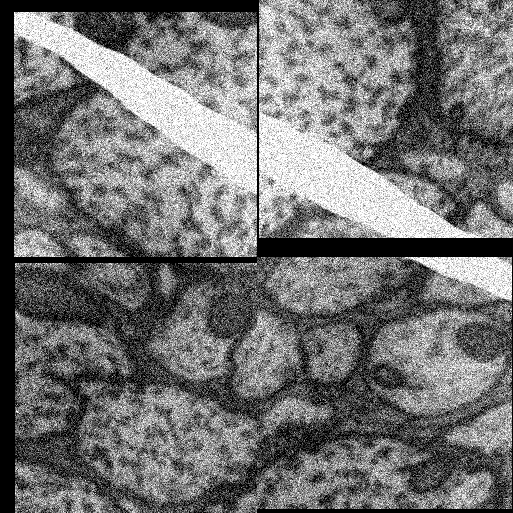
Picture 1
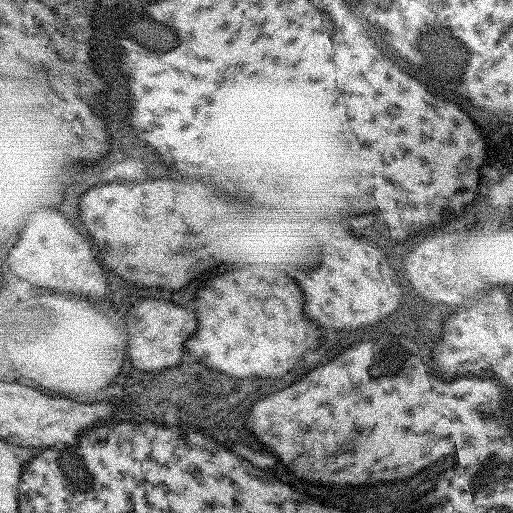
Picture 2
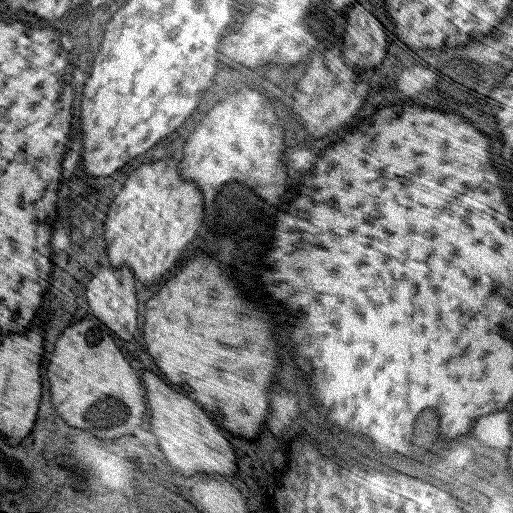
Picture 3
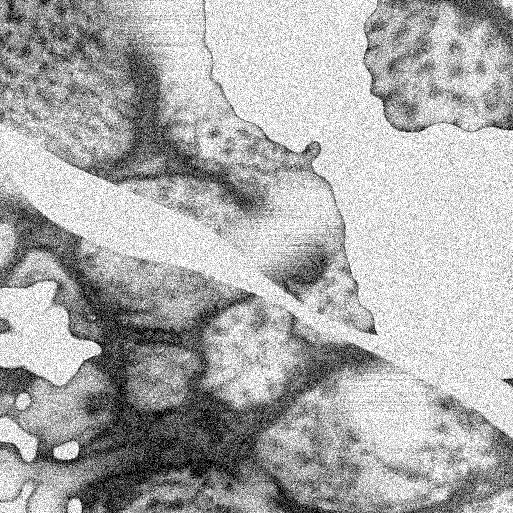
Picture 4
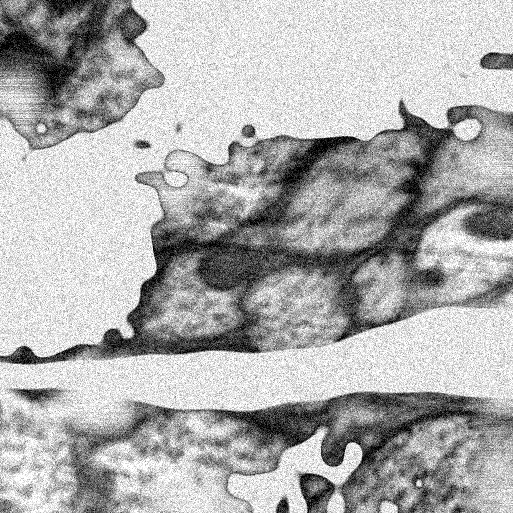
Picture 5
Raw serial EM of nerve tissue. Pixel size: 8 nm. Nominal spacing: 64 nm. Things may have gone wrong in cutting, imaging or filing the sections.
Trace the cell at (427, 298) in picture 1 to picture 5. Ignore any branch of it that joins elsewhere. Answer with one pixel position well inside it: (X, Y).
(463, 169)

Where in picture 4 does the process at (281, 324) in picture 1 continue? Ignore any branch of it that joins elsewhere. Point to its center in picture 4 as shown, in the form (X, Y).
(246, 368)

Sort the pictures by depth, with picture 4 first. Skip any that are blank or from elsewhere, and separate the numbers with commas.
4, 2, 3, 5, 1

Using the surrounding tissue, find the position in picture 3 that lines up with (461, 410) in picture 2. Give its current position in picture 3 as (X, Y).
(194, 16)

